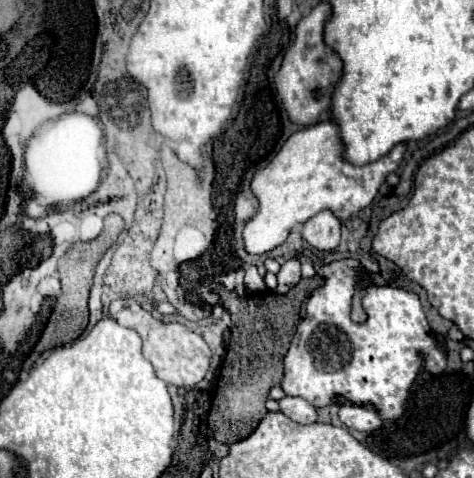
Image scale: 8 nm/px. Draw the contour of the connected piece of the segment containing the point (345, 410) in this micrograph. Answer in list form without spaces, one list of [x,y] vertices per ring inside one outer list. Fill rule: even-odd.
[[[344,404],[340,406],[340,420],[342,424],[346,424],[348,428],[360,430],[360,432],[374,432],[382,426],[380,416],[364,406],[356,406],[356,404]]]

